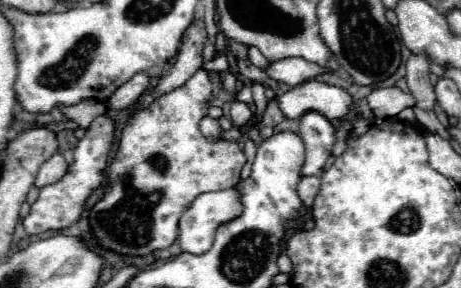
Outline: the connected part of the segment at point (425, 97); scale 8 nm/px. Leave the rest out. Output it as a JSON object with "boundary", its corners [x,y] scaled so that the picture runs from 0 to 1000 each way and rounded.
{"boundary":[[[892,194],[883,208],[883,299],[900,340],[900,368],[913,382],[939,382],[944,375],[944,319],[939,292],[931,278],[931,201],[926,194]]]}

